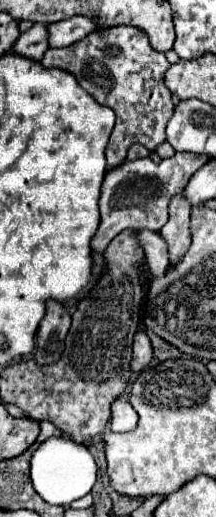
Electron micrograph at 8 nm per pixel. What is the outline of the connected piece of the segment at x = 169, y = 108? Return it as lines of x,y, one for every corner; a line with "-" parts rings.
112,27
112,31
92,31
84,39
62,49
48,49
40,61
44,67
54,67
72,73
82,89
100,105
114,109
116,127
112,129
106,161
114,169
126,159
130,145
140,143
154,151
166,141
166,123
174,113
170,91
164,87
164,73
170,67
164,53
152,51
146,35
136,27

